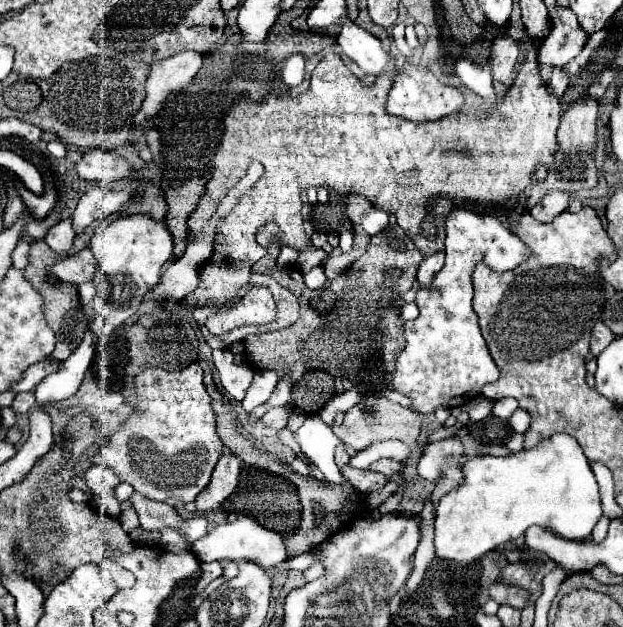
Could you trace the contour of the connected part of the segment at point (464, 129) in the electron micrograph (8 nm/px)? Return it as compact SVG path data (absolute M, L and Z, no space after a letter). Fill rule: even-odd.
M533 51L519 67L515 83L491 115L455 113L435 123L411 123L385 113L389 83L389 75L381 75L367 87L345 67L339 55L329 53L319 61L309 89L299 97L287 97L287 87L281 87L277 95L271 95L263 103L235 99L227 111L213 175L209 185L205 185L205 195L187 221L189 235L197 235L205 229L205 205L215 205L213 199L217 199L215 193L219 187L230 191L216 213L216 227L229 217L233 207L249 195L249 191L251 203L237 205L239 221L231 223L231 235L214 237L211 258L197 265L197 289L179 301L185 309L193 311L195 305L231 305L239 291L249 285L249 273L257 261L262 270L259 275L271 279L275 279L273 269L299 271L295 266L281 268L277 265L280 247L273 238L267 238L272 237L268 229L259 230L259 227L275 219L279 225L279 243L297 251L313 247L309 241L310 233L314 232L310 221L312 205L306 196L309 187L327 185L339 195L359 193L367 197L373 207L395 215L399 227L427 257L439 249L437 243L427 243L427 237L421 235L421 223L437 197L453 199L455 207L463 203L501 207L511 197L525 191L537 165L551 169L557 153L555 131L561 119L561 101L541 83ZM299 213L303 223L299 223ZM263 247L267 250L264 257Z

